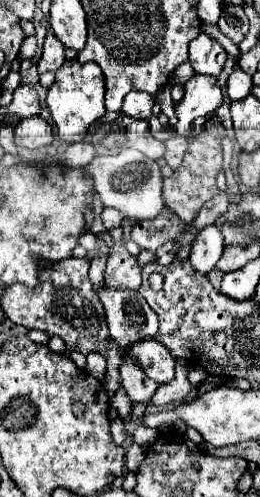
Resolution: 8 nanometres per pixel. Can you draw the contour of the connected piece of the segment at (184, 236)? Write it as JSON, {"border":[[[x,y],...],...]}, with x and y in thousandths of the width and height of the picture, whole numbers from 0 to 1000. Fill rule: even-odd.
{"border":[[[612,431],[588,443],[558,443],[504,459],[504,483],[527,487],[550,503],[596,507],[642,483],[681,483],[688,495],[719,495],[750,479],[735,451],[681,439],[681,431]]]}

